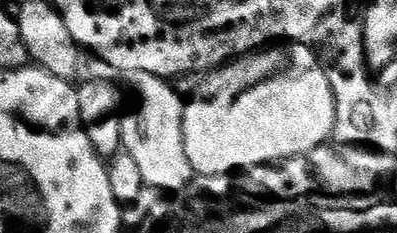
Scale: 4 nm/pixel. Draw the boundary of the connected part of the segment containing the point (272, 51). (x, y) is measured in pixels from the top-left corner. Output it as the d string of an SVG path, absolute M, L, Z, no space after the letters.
M289 42L284 46L269 46L264 50L258 50L248 56L243 56L229 61L227 64L214 68L212 72L204 77L205 80L197 88L185 106L185 117L183 118L183 142L187 150L187 158L191 162L194 173L202 176L228 176L250 168L262 166L276 166L287 160L294 160L297 156L305 156L311 150L322 147L332 137L335 126L335 98L331 94L331 82L327 82L327 74L323 70L316 51L308 48L305 42Z

